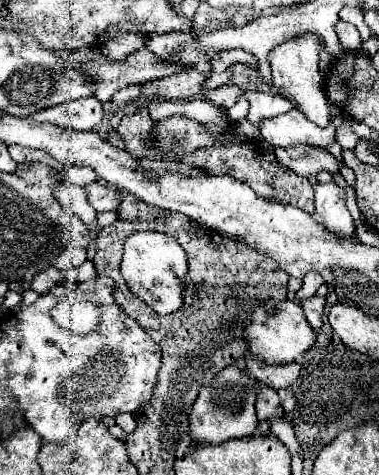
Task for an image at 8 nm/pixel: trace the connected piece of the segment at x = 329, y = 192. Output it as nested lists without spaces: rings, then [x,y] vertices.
[[[335,182],[315,186],[315,214],[313,218],[337,238],[353,238],[355,224],[345,208],[345,192]]]

